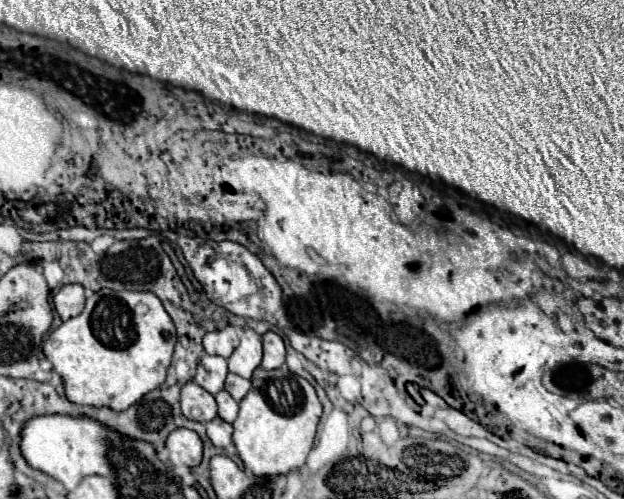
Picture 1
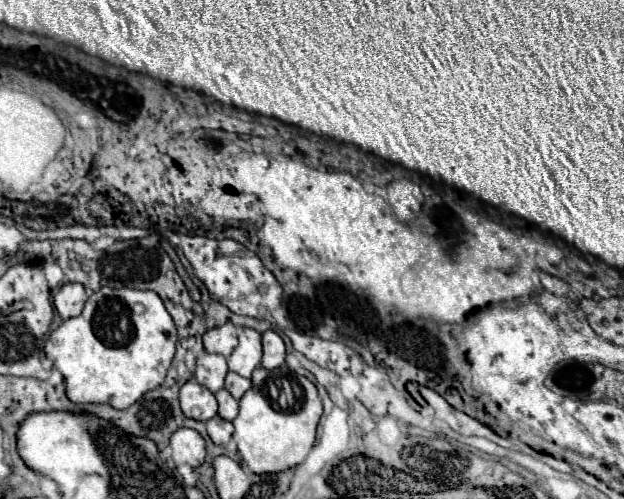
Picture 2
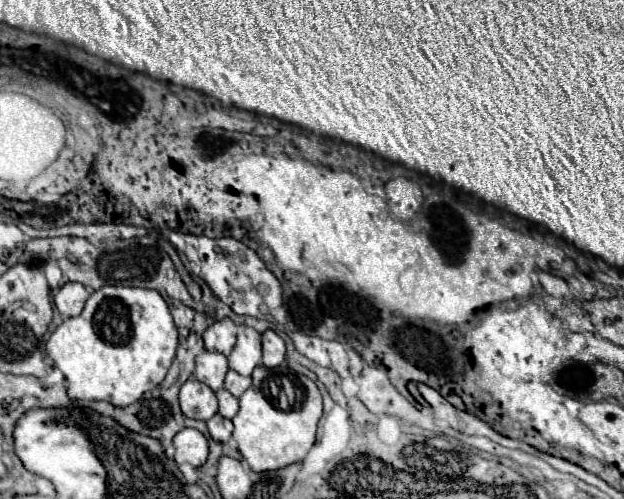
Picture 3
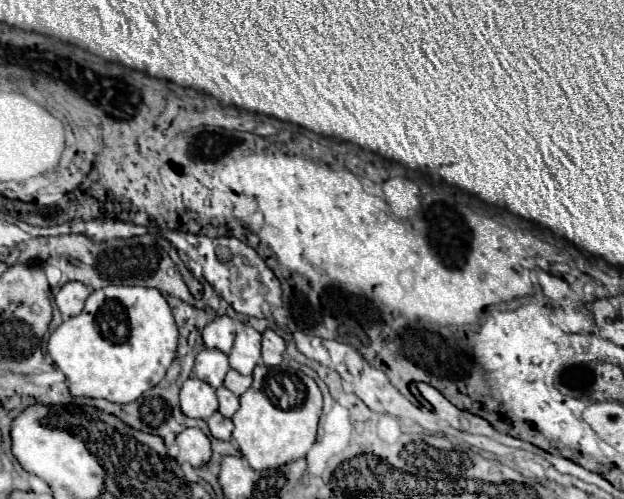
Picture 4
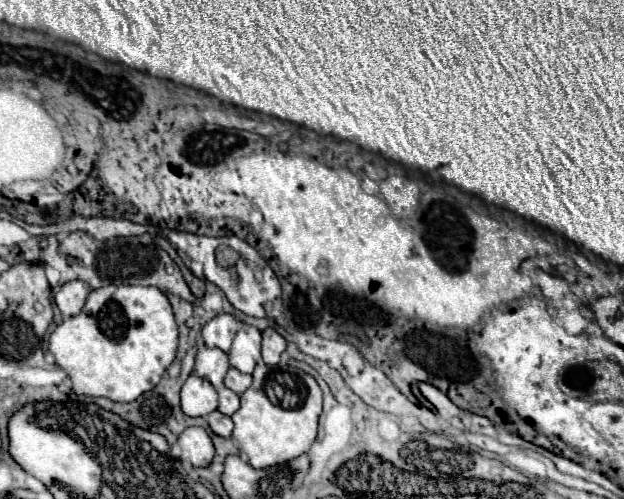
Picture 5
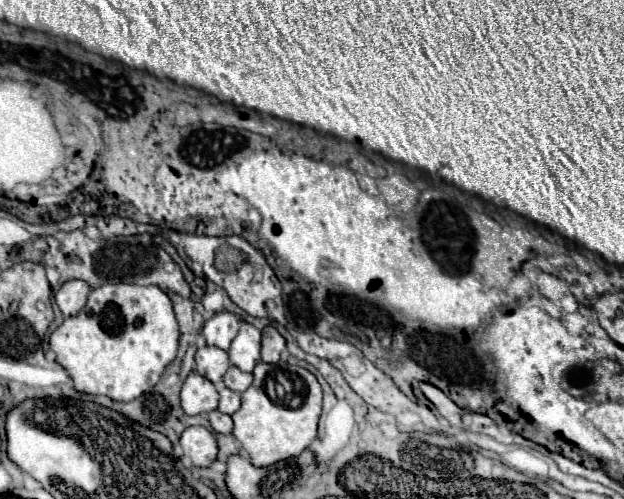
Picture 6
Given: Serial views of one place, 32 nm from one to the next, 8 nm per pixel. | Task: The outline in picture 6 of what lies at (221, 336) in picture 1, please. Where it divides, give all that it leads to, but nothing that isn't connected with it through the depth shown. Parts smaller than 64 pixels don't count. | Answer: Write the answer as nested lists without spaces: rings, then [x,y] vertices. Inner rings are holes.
[[[220,312],[220,314],[214,314],[210,320],[206,320],[202,336],[208,346],[228,350],[234,336],[238,334],[238,328],[240,328],[240,320],[234,314]]]

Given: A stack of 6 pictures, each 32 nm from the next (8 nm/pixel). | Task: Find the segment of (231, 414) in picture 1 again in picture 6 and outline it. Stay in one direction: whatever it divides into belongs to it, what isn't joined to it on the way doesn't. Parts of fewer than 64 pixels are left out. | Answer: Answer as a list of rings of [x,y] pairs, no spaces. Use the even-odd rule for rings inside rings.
[[[220,386],[218,388],[218,394],[220,394],[220,404],[218,404],[218,410],[220,412],[234,414],[240,408],[240,394],[238,392],[232,392],[230,388]]]

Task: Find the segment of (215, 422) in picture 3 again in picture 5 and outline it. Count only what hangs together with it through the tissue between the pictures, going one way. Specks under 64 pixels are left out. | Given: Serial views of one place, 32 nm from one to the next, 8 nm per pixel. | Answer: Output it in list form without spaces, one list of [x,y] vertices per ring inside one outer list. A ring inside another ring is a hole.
[[[212,412],[206,420],[208,420],[208,426],[212,428],[212,432],[216,436],[222,436],[222,438],[230,438],[232,436],[234,424],[232,424],[232,420],[228,416],[224,416],[220,412]]]

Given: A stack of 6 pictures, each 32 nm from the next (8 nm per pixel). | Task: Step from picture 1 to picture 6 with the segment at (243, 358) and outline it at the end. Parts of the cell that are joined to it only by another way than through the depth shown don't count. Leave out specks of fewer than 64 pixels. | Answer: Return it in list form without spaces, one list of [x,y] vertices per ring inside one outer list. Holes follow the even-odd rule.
[[[242,322],[238,336],[232,340],[228,350],[230,362],[240,368],[242,372],[252,372],[254,366],[260,362],[261,332],[252,324]]]

